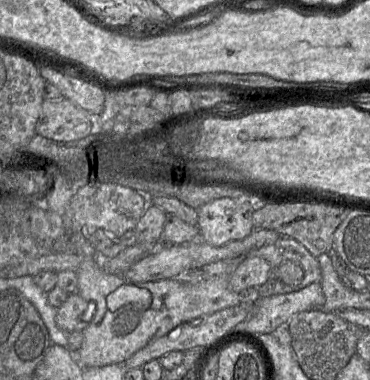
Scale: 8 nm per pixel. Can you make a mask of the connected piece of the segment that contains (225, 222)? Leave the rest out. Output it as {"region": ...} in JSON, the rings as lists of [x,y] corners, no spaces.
{"region":[[[224,197],[196,209],[201,240],[212,246],[222,246],[250,235],[255,229],[253,213],[257,206],[249,201]]]}

